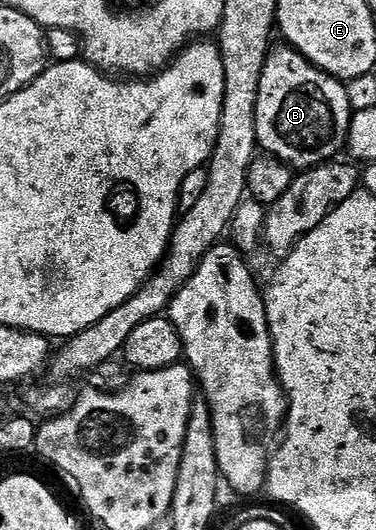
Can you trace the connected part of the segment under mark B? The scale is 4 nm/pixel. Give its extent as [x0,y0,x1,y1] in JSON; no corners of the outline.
[256,44,352,171]

